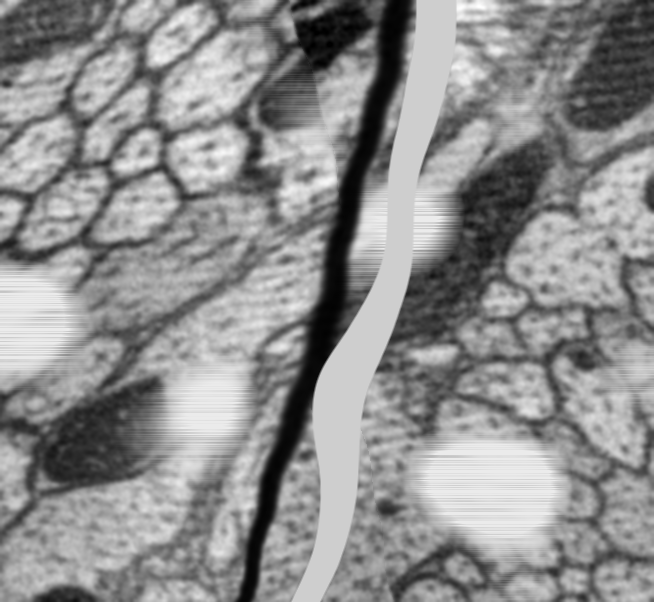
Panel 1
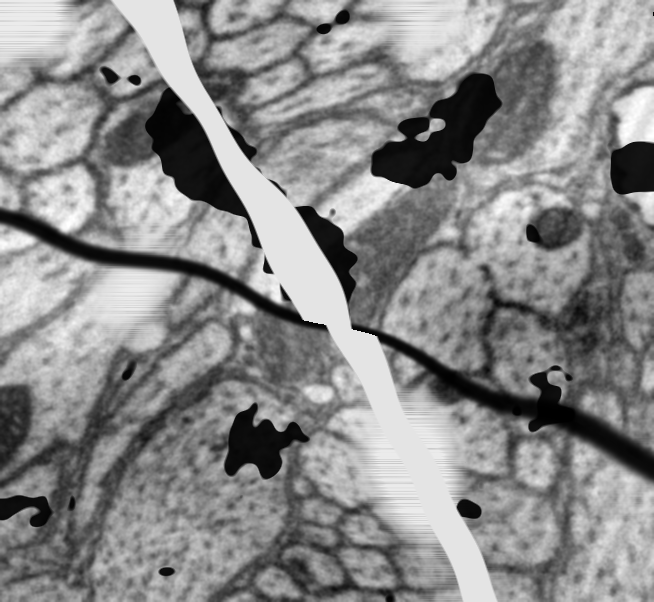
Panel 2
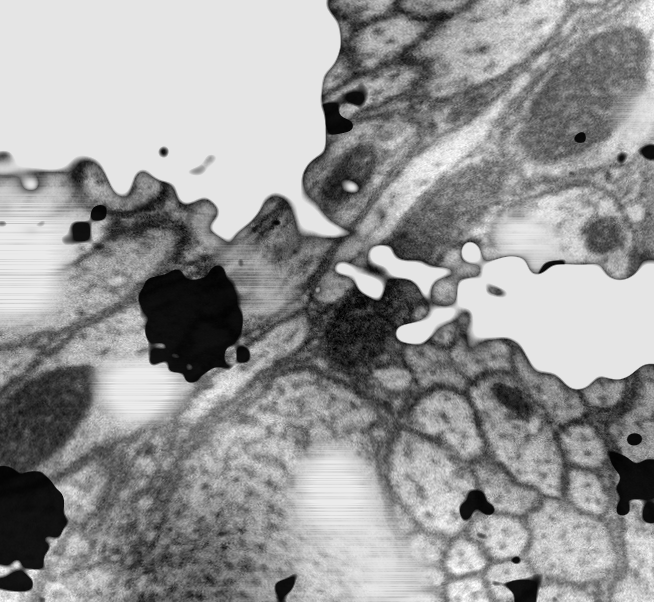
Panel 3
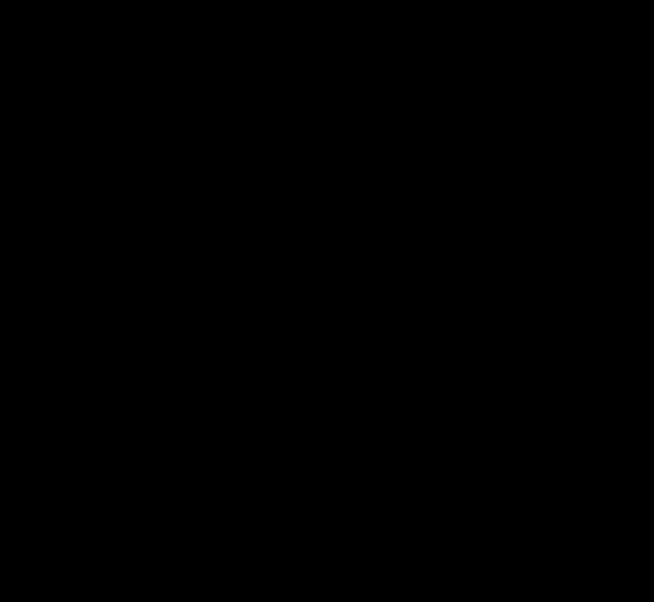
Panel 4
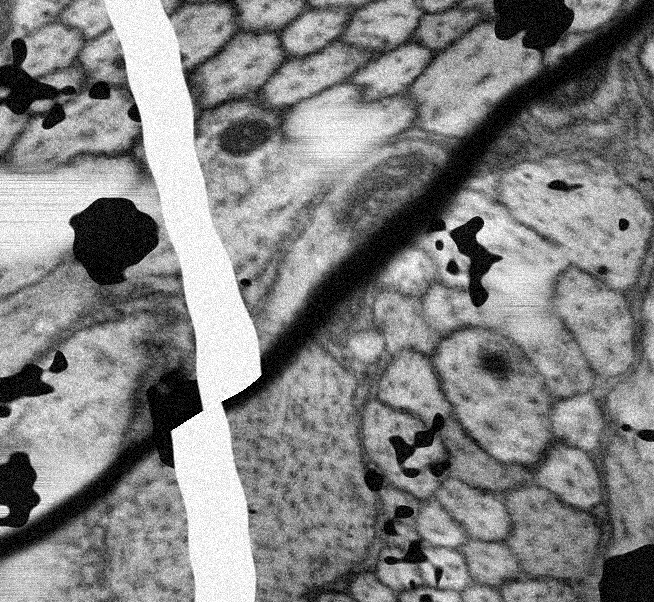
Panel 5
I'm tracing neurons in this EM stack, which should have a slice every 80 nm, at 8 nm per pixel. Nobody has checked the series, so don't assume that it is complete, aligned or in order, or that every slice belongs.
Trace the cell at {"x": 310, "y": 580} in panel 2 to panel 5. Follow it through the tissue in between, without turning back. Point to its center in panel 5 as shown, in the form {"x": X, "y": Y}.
{"x": 399, "y": 570}

